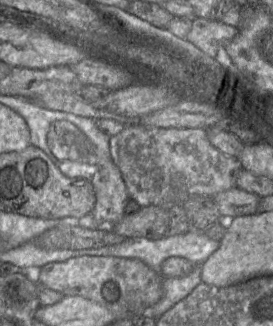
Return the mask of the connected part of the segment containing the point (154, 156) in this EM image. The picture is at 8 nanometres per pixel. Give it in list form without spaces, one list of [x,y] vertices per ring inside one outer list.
[[[131,124],[117,135],[110,137],[110,153],[126,184],[129,197],[141,207],[149,205],[170,207],[182,205],[190,196],[214,196],[236,186],[243,169],[238,158],[228,156],[214,147],[208,138],[208,129],[163,128]]]

